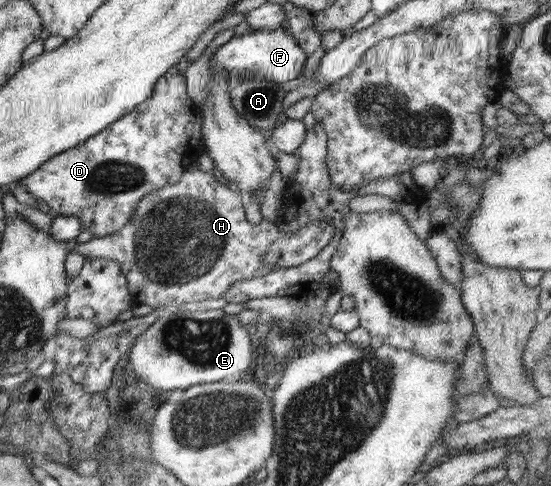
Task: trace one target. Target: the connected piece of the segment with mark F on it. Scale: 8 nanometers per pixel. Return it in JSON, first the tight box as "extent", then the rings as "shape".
{"extent":[209,28,308,83],"shape":[[[283,28],[278,30],[249,30],[244,36],[235,36],[220,46],[210,60],[209,66],[215,70],[225,70],[228,76],[240,78],[242,75],[252,75],[252,77],[265,80],[285,83],[288,80],[298,78],[304,72],[304,67],[308,55],[302,51],[298,43],[289,31]]]}

